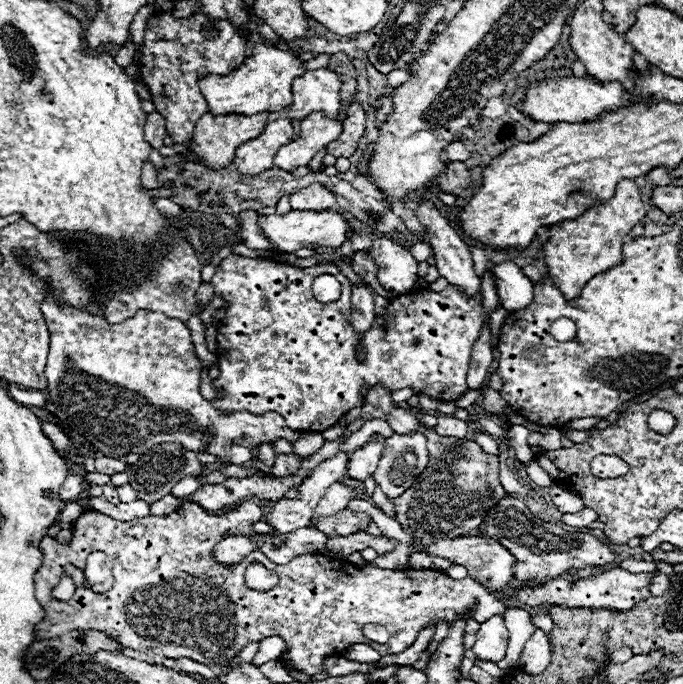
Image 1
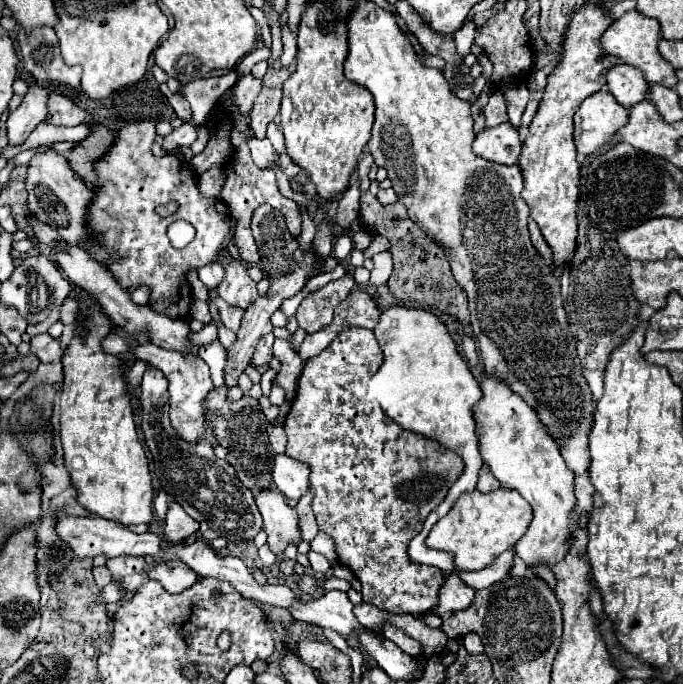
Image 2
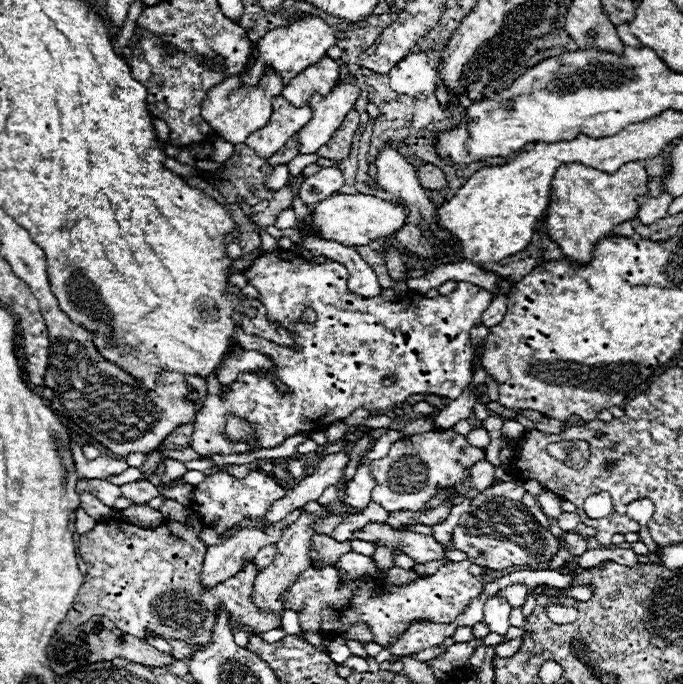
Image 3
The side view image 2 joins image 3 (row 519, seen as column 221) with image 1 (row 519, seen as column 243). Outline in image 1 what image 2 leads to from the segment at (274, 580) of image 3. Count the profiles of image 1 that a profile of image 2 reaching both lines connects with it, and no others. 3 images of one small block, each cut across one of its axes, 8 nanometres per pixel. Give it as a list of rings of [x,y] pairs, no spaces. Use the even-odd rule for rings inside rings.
[[[336,482],[334,486],[330,486],[330,490],[326,490],[326,494],[320,498],[316,510],[314,510],[314,516],[310,518],[308,522],[308,528],[314,528],[314,522],[322,516],[330,516],[330,514],[336,514],[338,510],[346,508],[346,504],[352,500],[352,490],[340,482]]]

